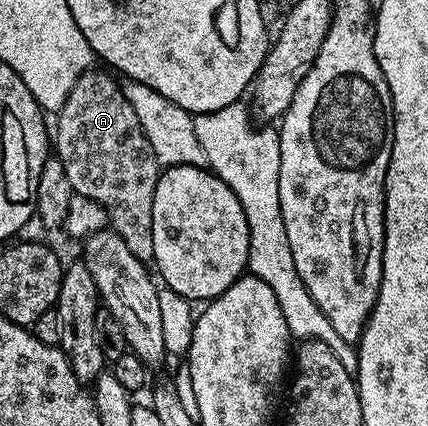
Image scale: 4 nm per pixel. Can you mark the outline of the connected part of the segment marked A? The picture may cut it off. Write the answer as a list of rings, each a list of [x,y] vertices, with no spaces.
[[[97,71],[83,73],[71,94],[67,94],[61,111],[56,113],[55,155],[63,162],[63,170],[67,170],[67,179],[71,181],[74,193],[83,198],[95,198],[95,202],[107,210],[109,228],[127,242],[135,258],[149,262],[153,259],[151,202],[155,202],[159,165],[147,134],[143,134],[143,126],[139,126],[139,118],[135,118],[135,110],[131,110],[124,87],[120,83],[117,85],[118,77],[108,71]]]

